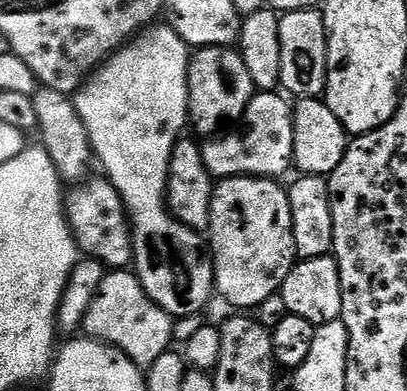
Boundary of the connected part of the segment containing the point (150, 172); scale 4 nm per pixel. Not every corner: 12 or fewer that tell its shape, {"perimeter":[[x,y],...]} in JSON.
{"perimeter":[[147,26],[73,92],[172,317],[216,291],[203,236],[166,201],[192,51]]}

